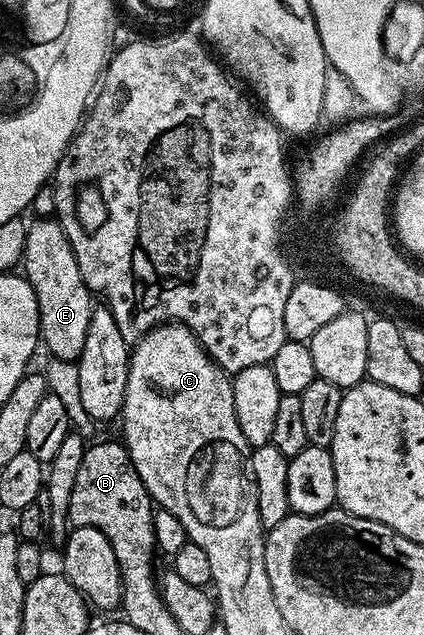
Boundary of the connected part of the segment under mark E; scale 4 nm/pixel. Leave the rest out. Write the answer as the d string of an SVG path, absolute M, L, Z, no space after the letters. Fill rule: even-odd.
M53 217L38 218L27 225L20 266L24 277L36 292L41 345L44 350L46 346L51 359L77 363L80 352L84 352L84 340L88 337L88 320L92 320L96 302L84 284L84 276L80 276L80 268L76 264L72 244L68 244L64 228Z

